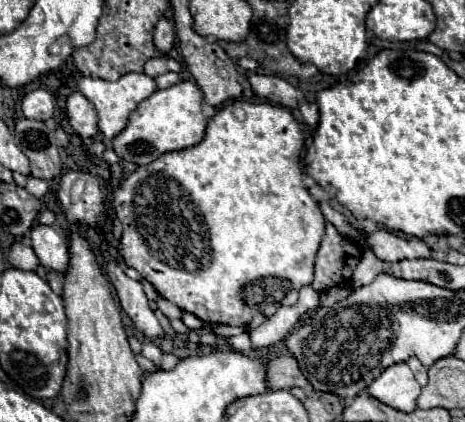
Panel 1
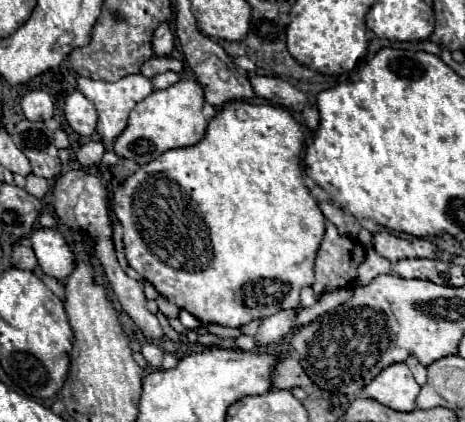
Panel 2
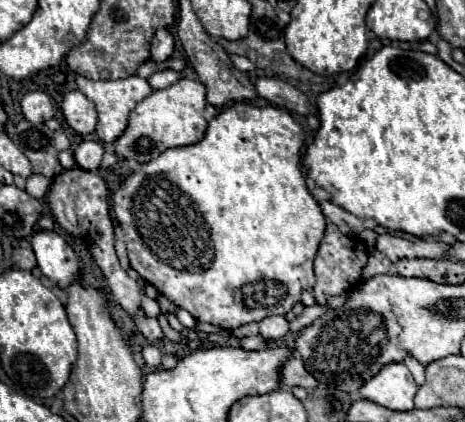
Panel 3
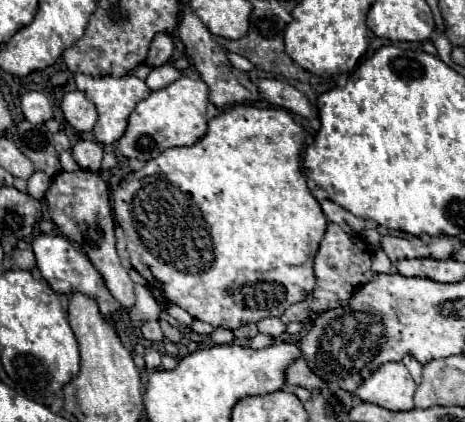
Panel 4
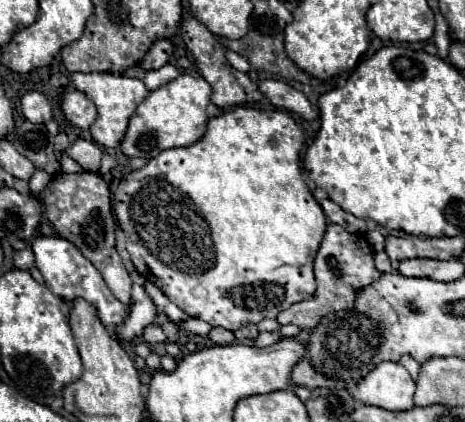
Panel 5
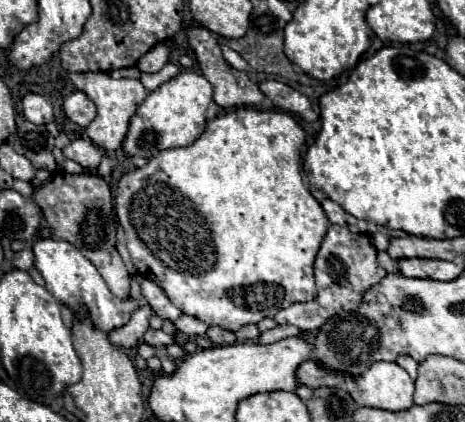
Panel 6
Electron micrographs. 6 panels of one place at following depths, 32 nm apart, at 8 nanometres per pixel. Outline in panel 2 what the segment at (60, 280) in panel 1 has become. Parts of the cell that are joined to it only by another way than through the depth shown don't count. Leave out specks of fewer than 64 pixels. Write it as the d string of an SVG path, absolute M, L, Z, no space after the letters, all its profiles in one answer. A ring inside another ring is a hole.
M44 275L42 278L43 282L48 286L50 290L52 290L52 293L61 300L65 300L65 290L64 286L55 278L49 276L49 275Z

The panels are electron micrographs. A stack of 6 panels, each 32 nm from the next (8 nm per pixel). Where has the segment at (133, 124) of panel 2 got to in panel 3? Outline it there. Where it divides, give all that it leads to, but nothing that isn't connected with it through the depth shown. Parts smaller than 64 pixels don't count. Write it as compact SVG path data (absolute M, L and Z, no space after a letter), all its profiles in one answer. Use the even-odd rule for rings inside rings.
M182 78L164 90L154 90L132 110L128 128L114 142L114 152L118 156L146 164L168 148L190 146L200 142L208 124L204 118L204 106L206 106L206 88L198 80Z

